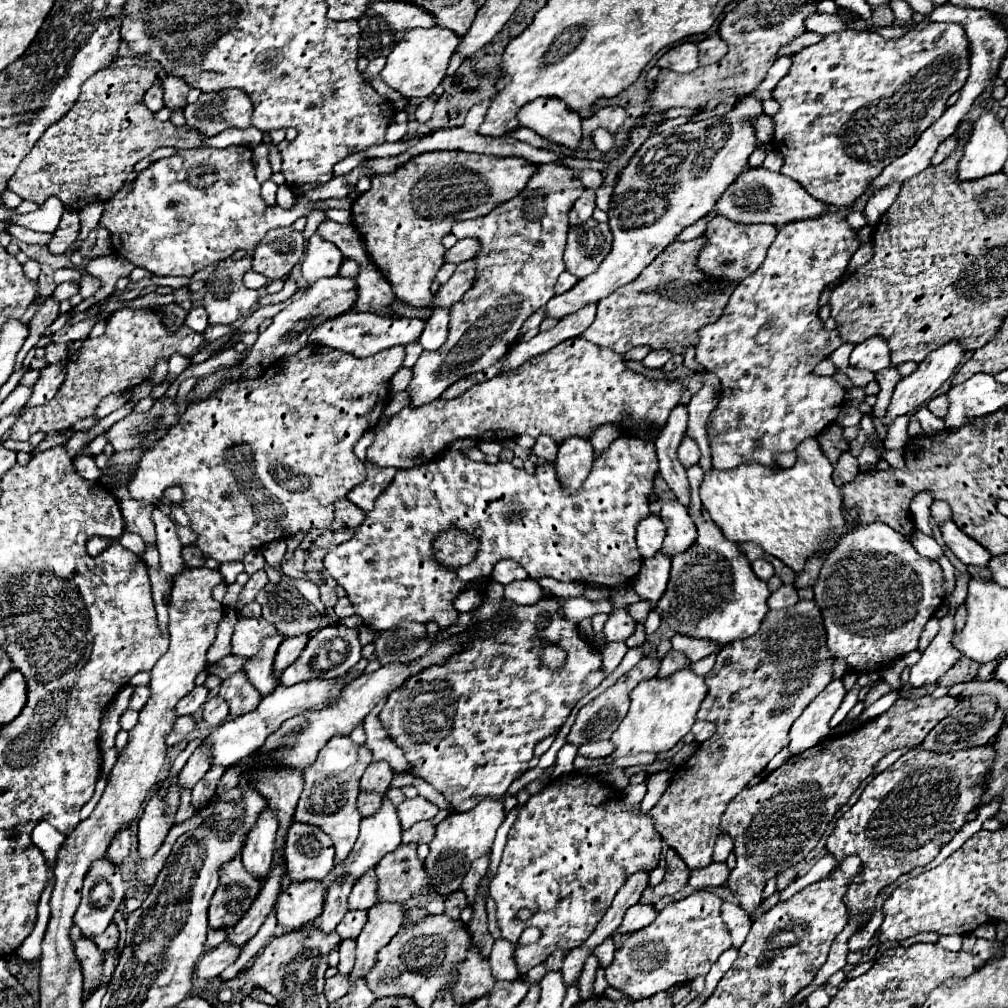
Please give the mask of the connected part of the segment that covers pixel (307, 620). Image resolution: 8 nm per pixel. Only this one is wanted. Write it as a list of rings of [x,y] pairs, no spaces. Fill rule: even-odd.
[[[267,584],[259,592],[257,602],[263,608],[263,618],[283,636],[313,634],[319,628],[321,614],[299,594],[295,586]]]

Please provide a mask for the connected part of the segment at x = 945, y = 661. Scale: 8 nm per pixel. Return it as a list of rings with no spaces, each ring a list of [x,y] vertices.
[[[951,610],[947,616],[939,620],[941,626],[937,636],[933,638],[921,660],[911,668],[909,684],[913,688],[935,684],[939,676],[943,676],[961,658],[961,652],[953,646],[953,616],[955,610]]]

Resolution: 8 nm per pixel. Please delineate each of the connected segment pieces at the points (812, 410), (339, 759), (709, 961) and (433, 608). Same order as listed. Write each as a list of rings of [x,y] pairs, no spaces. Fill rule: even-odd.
[[[825,212],[819,218],[797,220],[781,226],[769,246],[765,262],[741,280],[735,288],[721,320],[701,328],[695,360],[721,380],[721,400],[709,418],[709,442],[713,450],[713,468],[727,470],[745,462],[773,462],[777,452],[795,450],[805,438],[819,436],[841,408],[841,386],[827,376],[815,376],[813,368],[829,358],[843,340],[837,330],[825,330],[819,318],[819,296],[823,288],[847,270],[855,250],[861,246],[857,230],[847,224],[843,212]]]
[[[337,734],[321,748],[317,760],[303,772],[305,786],[299,804],[295,808],[295,822],[315,824],[323,828],[325,834],[331,836],[335,844],[335,864],[341,864],[349,856],[357,840],[361,814],[357,812],[355,802],[359,794],[359,780],[369,764],[371,764],[371,750],[365,744],[355,744],[351,742],[349,736]]]
[[[707,890],[669,902],[649,926],[633,932],[615,952],[613,964],[605,968],[609,986],[621,990],[627,1000],[637,1002],[707,974],[717,958],[731,948],[729,928],[721,920],[721,904],[723,900]]]
[[[619,436],[615,442],[611,442],[611,446],[605,450],[605,454],[597,456],[595,462],[593,462],[593,468],[591,468],[591,474],[589,478],[581,484],[581,488],[571,494],[571,492],[565,492],[559,484],[559,478],[557,478],[557,472],[555,472],[555,466],[551,462],[545,462],[545,464],[539,464],[535,474],[527,474],[525,470],[521,468],[515,468],[512,463],[509,462],[497,462],[497,464],[487,464],[487,462],[473,462],[471,458],[467,458],[465,454],[457,452],[457,450],[449,450],[443,458],[439,460],[431,460],[431,462],[425,462],[417,468],[409,468],[409,470],[399,470],[395,480],[391,482],[391,486],[381,494],[381,498],[377,498],[377,504],[371,512],[365,514],[365,520],[363,524],[355,530],[353,538],[345,544],[339,544],[337,548],[333,548],[333,552],[329,552],[325,556],[325,568],[329,570],[329,574],[347,590],[347,598],[353,602],[357,614],[373,628],[373,630],[387,630],[387,628],[393,628],[393,624],[399,624],[401,620],[421,620],[421,622],[431,622],[435,620],[439,624],[439,628],[447,628],[451,626],[459,614],[455,614],[453,610],[453,600],[455,596],[465,588],[465,584],[469,584],[471,580],[477,580],[477,578],[489,578],[493,570],[493,564],[497,564],[497,560],[503,560],[503,558],[513,558],[517,560],[525,570],[527,574],[533,578],[533,580],[539,580],[543,576],[549,576],[549,578],[555,578],[559,582],[581,582],[581,584],[587,584],[587,586],[605,586],[605,588],[617,588],[617,586],[625,586],[625,584],[631,584],[637,576],[637,572],[641,570],[641,564],[643,564],[643,556],[639,554],[637,550],[637,544],[635,544],[635,532],[637,532],[637,526],[643,518],[651,516],[651,510],[649,510],[649,494],[653,490],[653,480],[657,476],[657,456],[653,452],[653,442],[643,442],[639,438],[633,438],[633,436]],[[449,528],[461,528],[469,534],[473,534],[475,538],[479,538],[481,542],[481,554],[477,554],[477,558],[467,564],[467,566],[461,566],[457,570],[447,570],[445,568],[439,568],[439,564],[433,560],[433,538],[441,532],[441,530],[449,530]]]

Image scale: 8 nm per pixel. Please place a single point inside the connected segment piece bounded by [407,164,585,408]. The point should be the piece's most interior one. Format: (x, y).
(522, 241)

